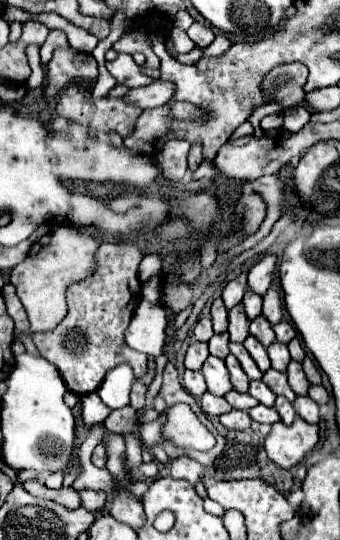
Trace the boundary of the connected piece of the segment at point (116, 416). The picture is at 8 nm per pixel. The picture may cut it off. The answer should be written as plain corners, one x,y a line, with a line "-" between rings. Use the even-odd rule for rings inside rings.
127,406
127,408
121,408
121,410
111,412
111,414
103,420
103,426
107,428
107,432
129,434
129,432
133,432
133,428
135,428
133,416
135,416
135,408

